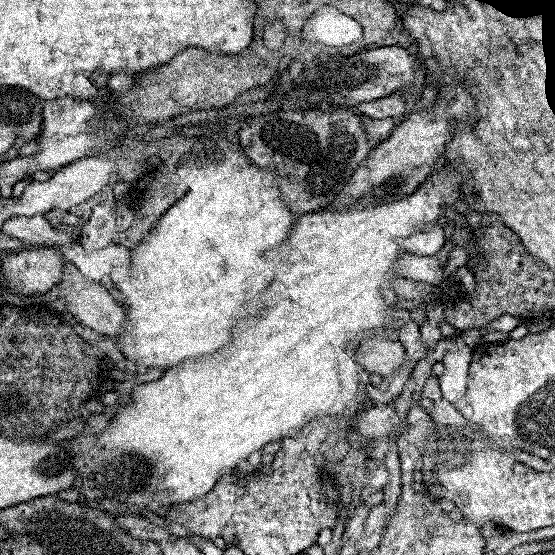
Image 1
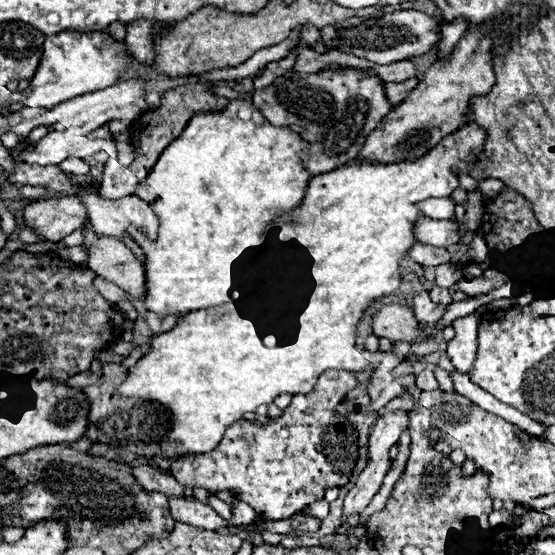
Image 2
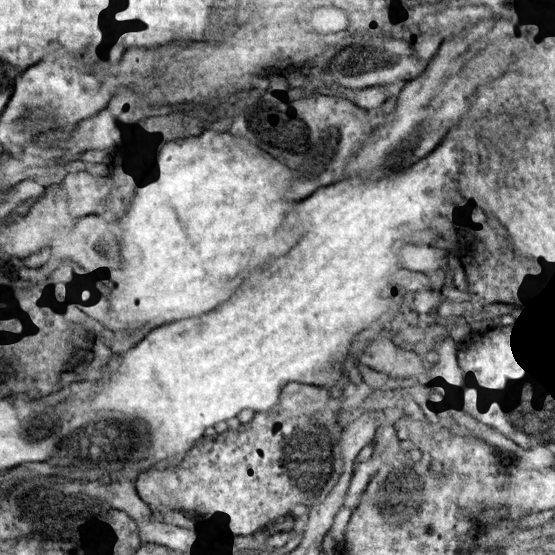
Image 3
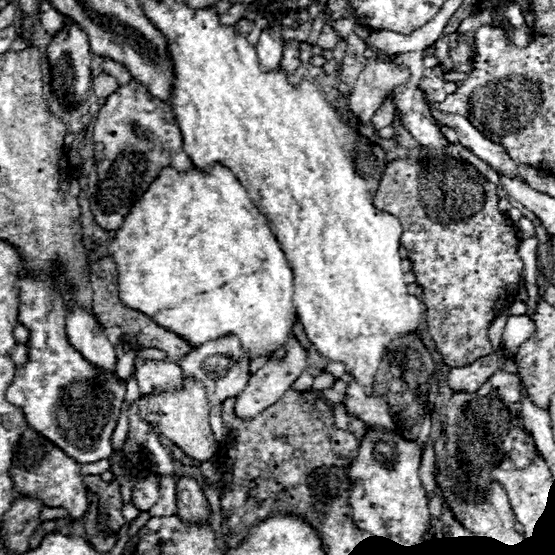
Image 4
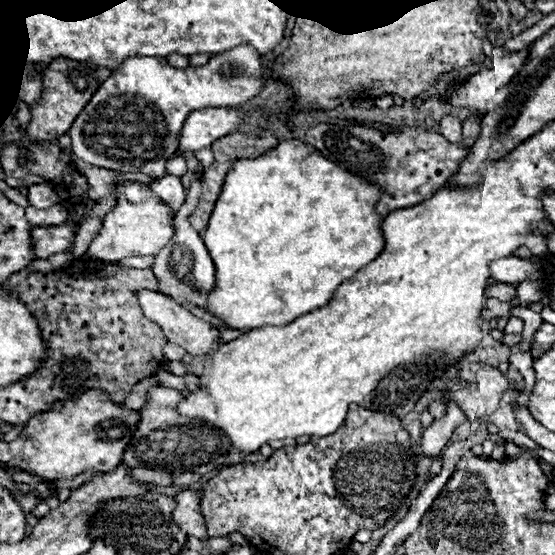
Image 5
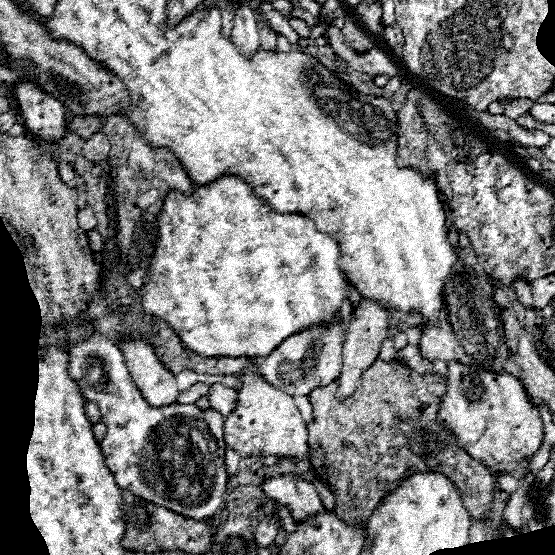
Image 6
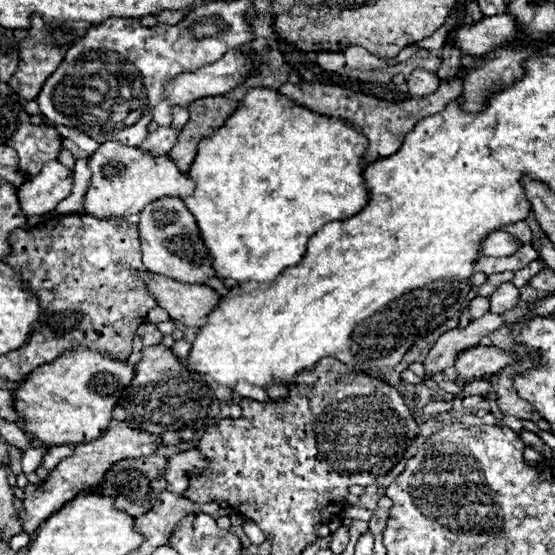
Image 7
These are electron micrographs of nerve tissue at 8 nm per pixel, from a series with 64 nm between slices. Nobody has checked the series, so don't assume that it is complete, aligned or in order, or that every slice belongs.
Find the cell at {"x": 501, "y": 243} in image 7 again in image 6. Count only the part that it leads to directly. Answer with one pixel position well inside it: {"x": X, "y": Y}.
{"x": 245, "y": 33}

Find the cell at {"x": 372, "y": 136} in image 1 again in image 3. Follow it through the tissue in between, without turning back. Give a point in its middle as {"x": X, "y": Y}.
{"x": 377, "y": 118}

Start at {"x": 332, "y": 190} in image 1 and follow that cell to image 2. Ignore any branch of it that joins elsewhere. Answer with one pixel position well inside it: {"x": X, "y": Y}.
{"x": 335, "y": 111}

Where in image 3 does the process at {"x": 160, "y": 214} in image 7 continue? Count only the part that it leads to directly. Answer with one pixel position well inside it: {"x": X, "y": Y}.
{"x": 96, "y": 245}

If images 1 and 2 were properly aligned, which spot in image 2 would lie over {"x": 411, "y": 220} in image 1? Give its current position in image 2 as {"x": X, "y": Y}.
{"x": 423, "y": 183}

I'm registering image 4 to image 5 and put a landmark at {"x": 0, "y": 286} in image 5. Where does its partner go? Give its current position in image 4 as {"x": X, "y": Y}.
{"x": 231, "y": 545}

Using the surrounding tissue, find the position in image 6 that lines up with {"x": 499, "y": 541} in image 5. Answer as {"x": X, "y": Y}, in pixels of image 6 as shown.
{"x": 482, "y": 11}

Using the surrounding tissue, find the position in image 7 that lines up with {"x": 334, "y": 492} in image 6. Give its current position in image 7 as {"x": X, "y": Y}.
{"x": 30, "y": 232}

